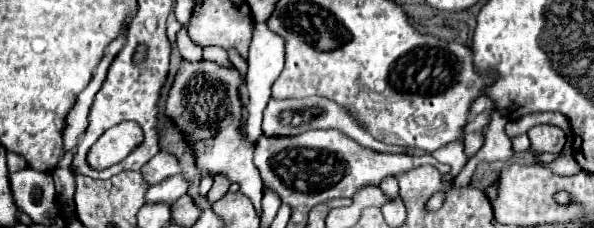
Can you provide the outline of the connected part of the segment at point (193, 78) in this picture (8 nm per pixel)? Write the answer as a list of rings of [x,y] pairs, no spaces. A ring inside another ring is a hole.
[[[206,58],[190,62],[182,60],[174,76],[172,88],[168,92],[164,114],[172,118],[184,142],[192,148],[196,158],[196,168],[208,172],[210,176],[224,176],[230,182],[240,184],[240,192],[250,196],[256,210],[260,212],[262,182],[252,164],[252,142],[246,136],[244,120],[244,100],[240,96],[240,86],[244,78],[234,66],[220,66]]]

